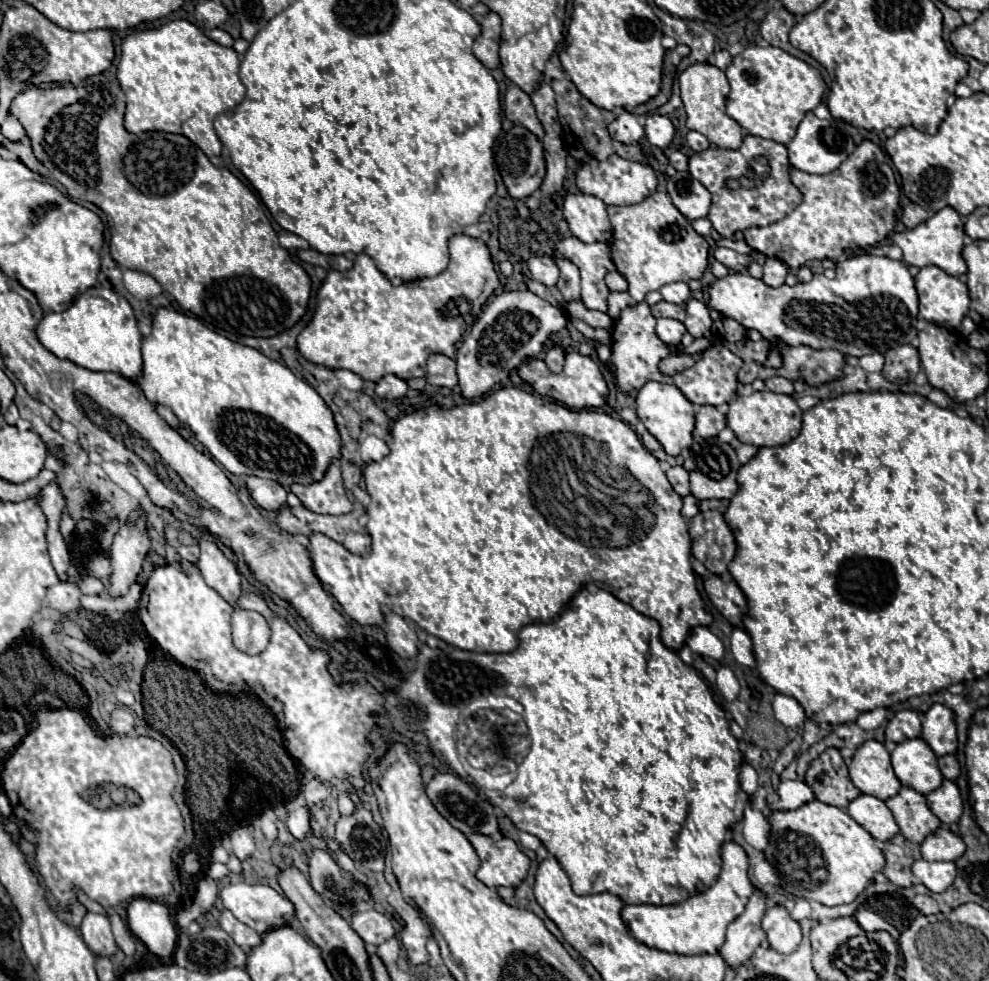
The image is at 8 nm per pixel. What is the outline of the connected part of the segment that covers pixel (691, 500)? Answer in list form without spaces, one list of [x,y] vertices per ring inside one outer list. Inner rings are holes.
[[[686,495],[686,497],[684,497],[682,515],[684,515],[686,519],[692,519],[696,513],[698,513],[698,501],[696,501],[696,497],[694,497],[694,495]]]

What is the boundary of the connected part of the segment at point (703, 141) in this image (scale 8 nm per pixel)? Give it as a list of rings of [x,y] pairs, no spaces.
[[[688,131],[686,141],[688,141],[688,145],[692,147],[692,151],[696,151],[696,153],[702,151],[702,149],[708,149],[708,147],[710,147],[708,139],[706,139],[702,133],[698,133],[698,131]]]

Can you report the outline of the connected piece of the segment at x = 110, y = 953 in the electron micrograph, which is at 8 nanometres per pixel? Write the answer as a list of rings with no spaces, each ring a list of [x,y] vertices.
[[[86,913],[82,927],[80,927],[82,939],[86,947],[96,955],[96,957],[114,957],[118,951],[118,945],[114,941],[114,935],[110,931],[110,919],[104,915],[96,913]]]

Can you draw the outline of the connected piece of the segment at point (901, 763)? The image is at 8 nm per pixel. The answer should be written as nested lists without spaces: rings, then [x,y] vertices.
[[[906,739],[898,743],[892,753],[892,767],[904,787],[928,795],[942,785],[942,773],[934,751],[922,739]]]

